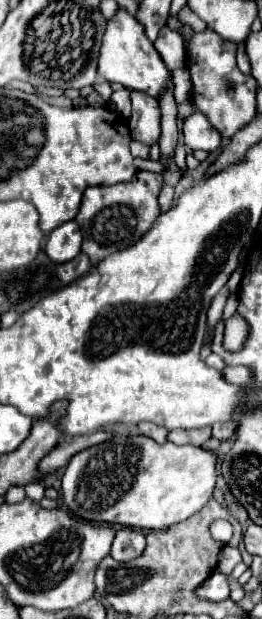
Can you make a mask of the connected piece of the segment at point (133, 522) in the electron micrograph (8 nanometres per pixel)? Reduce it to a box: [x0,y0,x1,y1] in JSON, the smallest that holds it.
[61,428,217,532]

